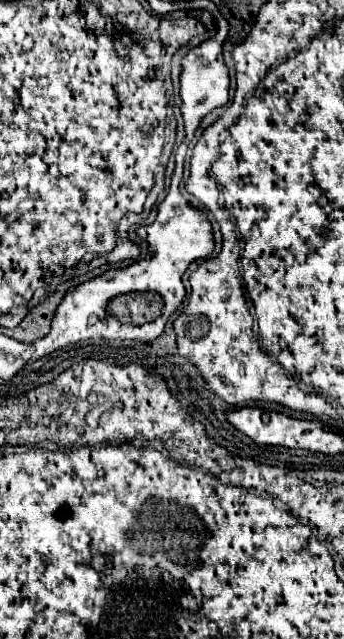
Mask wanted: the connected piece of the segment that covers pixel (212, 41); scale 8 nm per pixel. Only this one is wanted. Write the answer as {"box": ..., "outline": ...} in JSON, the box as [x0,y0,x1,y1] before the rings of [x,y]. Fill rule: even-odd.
{"box":[177,36,229,162],"outline":[[[217,36],[209,38],[207,42],[204,41],[197,48],[189,50],[189,54],[183,58],[183,74],[181,74],[181,98],[183,98],[183,106],[181,106],[181,112],[183,112],[187,136],[185,136],[185,142],[179,146],[177,162],[183,162],[185,152],[187,152],[187,144],[195,136],[195,130],[199,128],[201,120],[211,110],[215,110],[219,106],[225,106],[227,100],[229,100],[229,70],[227,70],[225,62],[217,62],[217,58],[223,58],[223,54],[217,54]],[[199,60],[203,60],[203,64]]]}

